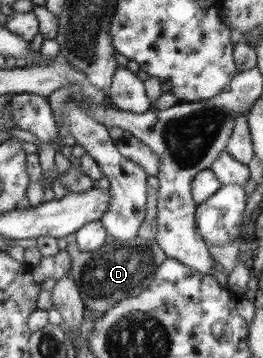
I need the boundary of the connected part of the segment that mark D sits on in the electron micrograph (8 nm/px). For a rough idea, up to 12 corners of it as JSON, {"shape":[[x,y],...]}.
{"shape":[[156,239],[69,244],[86,310],[141,294],[167,258]]}

